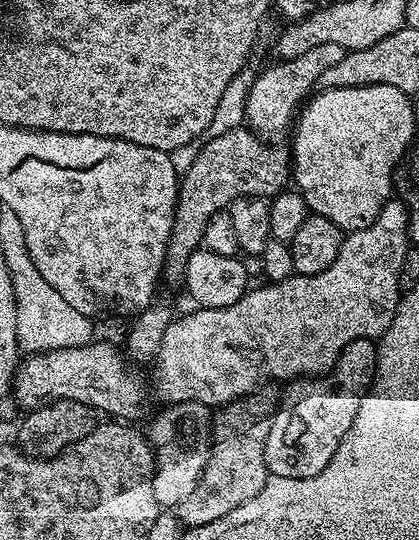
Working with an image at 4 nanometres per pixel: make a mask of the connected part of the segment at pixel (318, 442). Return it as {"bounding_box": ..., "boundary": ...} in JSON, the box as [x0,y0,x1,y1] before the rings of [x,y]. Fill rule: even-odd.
{"bounding_box":[264,339,377,480],"boundary":[[[356,339],[343,349],[333,368],[331,376],[294,380],[282,392],[276,414],[273,415],[271,429],[264,443],[264,463],[271,477],[291,477],[293,480],[310,479],[318,476],[335,455],[339,443],[353,427],[365,390],[373,385],[373,374],[377,368],[377,345],[372,339]]]}

